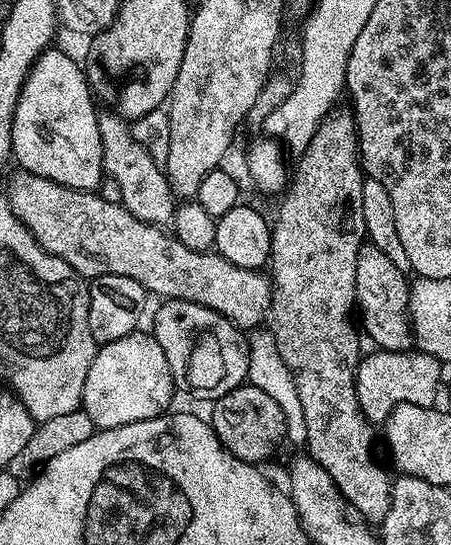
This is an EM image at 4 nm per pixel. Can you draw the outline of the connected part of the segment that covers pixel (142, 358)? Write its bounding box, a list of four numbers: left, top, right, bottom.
[82,330,173,429]

